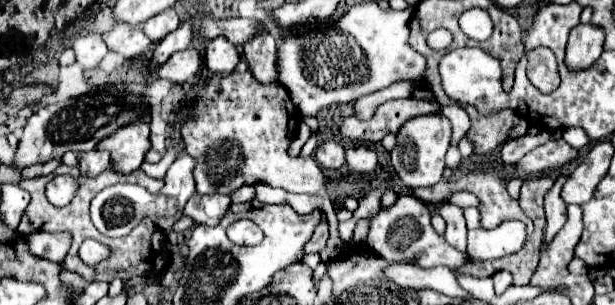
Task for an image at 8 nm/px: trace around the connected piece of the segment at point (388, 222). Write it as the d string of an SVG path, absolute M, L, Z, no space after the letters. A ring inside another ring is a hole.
M403 194L397 198L397 202L379 212L371 220L371 230L367 236L367 244L371 250L375 250L385 260L405 260L405 258L417 258L417 264L421 268L433 268L437 264L443 264L451 268L453 272L467 262L467 254L455 250L451 244L447 244L431 226L431 214L425 202L417 200L411 194Z

